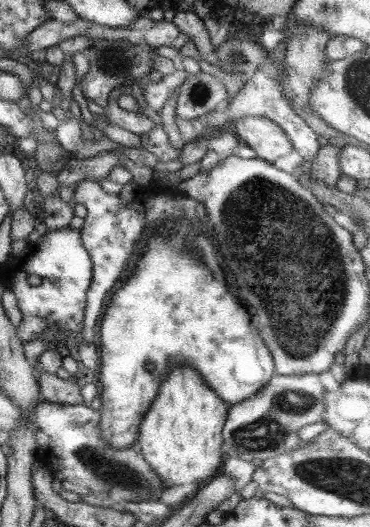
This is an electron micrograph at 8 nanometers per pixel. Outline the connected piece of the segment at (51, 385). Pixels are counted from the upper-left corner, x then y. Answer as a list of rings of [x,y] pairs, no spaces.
[[[35,362],[34,364],[36,364],[36,367],[33,367],[33,370],[38,372],[36,381],[41,401],[58,403],[58,405],[78,405],[83,403],[80,387],[76,385],[78,381],[76,378],[70,376],[70,379],[62,380],[56,375],[42,373],[38,363]]]

